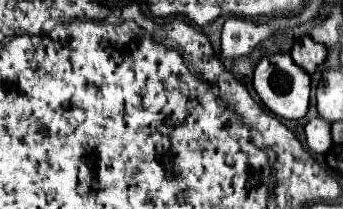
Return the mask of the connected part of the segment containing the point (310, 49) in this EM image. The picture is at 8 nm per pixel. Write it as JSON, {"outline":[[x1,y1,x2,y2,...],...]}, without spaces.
{"outline":[[307,35,307,37,299,39,299,41,295,41,295,45,291,49,291,57,307,73,313,73,317,69,317,65,321,65,323,59,327,57,327,47,325,45,319,45,317,41,313,41]]}

